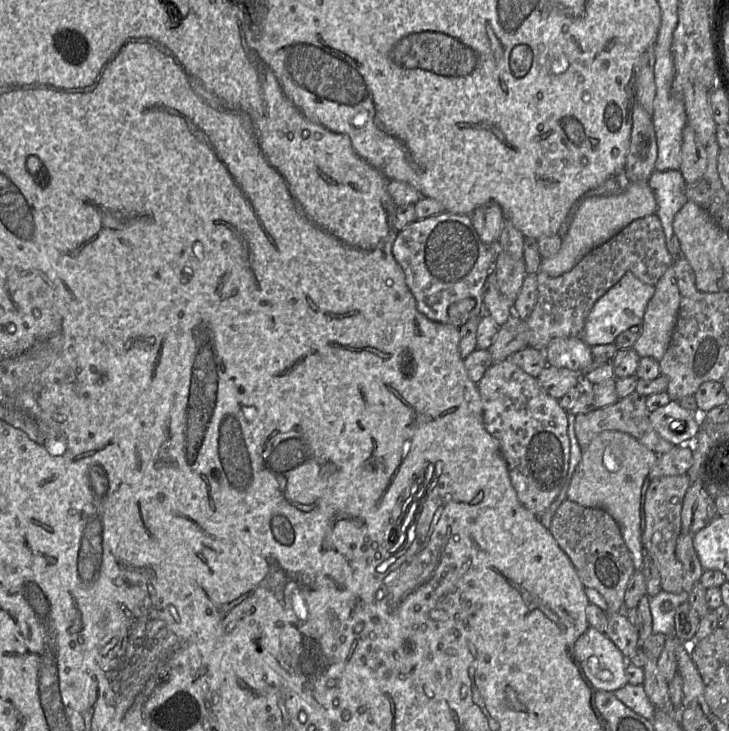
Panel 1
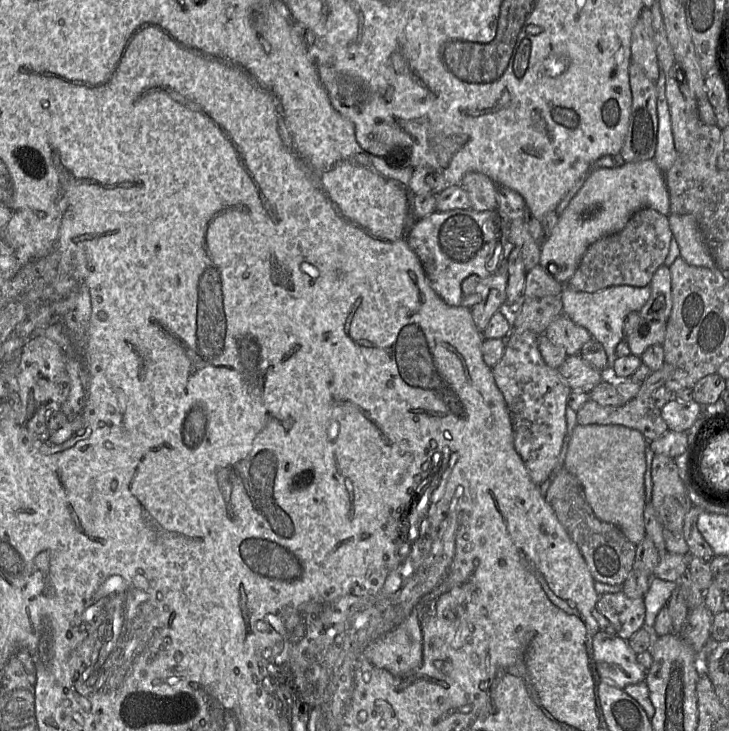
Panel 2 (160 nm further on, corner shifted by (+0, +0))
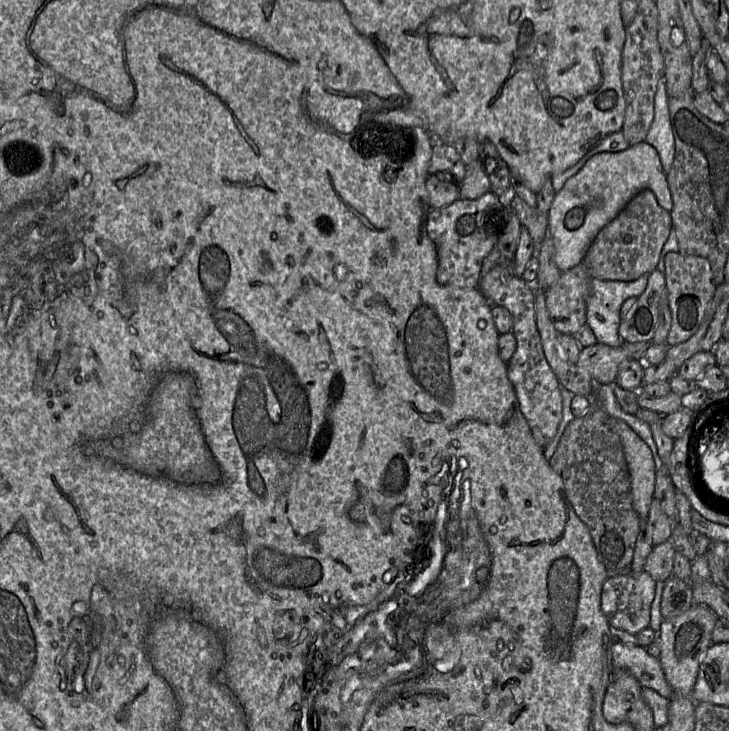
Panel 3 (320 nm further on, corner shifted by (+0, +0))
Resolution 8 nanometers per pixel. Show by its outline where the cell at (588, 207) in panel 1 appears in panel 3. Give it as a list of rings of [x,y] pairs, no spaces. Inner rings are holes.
[[[646,141],[620,152],[601,152],[591,157],[555,194],[548,213],[555,262],[560,272],[580,264],[598,233],[640,191],[651,190],[661,207],[671,212],[673,199],[658,151]]]

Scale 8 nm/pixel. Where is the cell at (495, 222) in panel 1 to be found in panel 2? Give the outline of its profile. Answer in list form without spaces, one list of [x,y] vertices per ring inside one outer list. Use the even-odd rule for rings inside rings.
[[[468,172],[461,181],[467,191],[471,208],[476,211],[496,210],[498,208],[495,182],[480,172]]]

